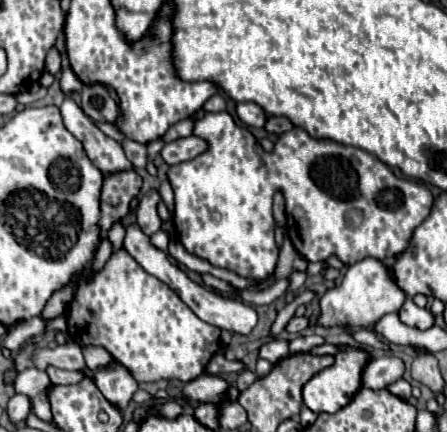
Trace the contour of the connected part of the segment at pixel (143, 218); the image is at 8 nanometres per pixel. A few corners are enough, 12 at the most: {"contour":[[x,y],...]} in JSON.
{"contour":[[156,190],[140,200],[136,224],[146,236],[160,230]]}

